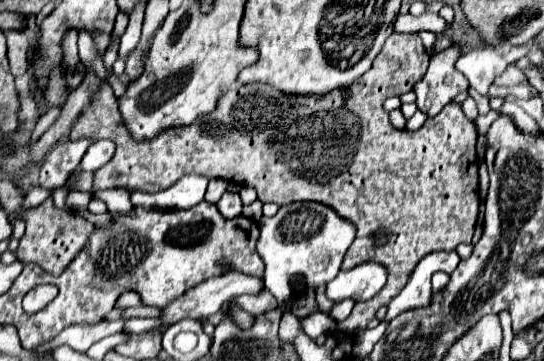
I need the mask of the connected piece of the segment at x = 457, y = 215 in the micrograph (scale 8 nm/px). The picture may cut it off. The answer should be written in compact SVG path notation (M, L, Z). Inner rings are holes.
M394 32L382 52L376 56L372 68L360 78L356 80L356 84L350 84L348 88L336 88L324 96L288 96L276 88L268 88L268 84L260 84L260 82L252 82L252 84L244 84L244 86L234 86L230 88L224 96L220 96L220 104L216 104L216 108L210 112L210 116L200 116L200 120L196 120L196 124L188 124L184 128L170 128L170 130L164 130L160 136L156 136L156 140L142 140L142 142L136 142L132 140L132 134L128 132L128 128L124 128L124 124L120 124L120 110L116 108L116 98L114 98L114 92L112 92L112 86L110 84L102 84L90 104L82 110L80 118L72 124L70 128L70 140L76 140L76 138L92 138L92 140L100 140L100 138L110 138L114 144L116 144L116 154L114 158L100 170L96 170L96 180L94 180L94 188L128 188L128 190L140 190L140 192L160 192L160 190L166 190L168 186L172 186L178 178L182 178L184 174L190 174L190 172L196 172L196 174L202 174L202 176L208 176L208 178L222 178L226 182L234 182L234 184L240 184L242 190L240 190L240 198L242 198L242 204L252 204L256 200L256 192L258 192L258 200L260 202L274 202L278 206L286 206L286 204L292 204L292 202L320 202L320 204L328 204L328 208L336 208L336 214L344 220L350 220L354 226L356 226L356 238L354 238L354 248L348 248L346 256L344 256L344 262L342 262L342 270L350 270L362 262L378 262L382 264L386 270L388 270L388 282L384 286L384 290L380 290L380 294L376 294L372 300L366 300L366 302L358 302L350 314L350 318L346 318L344 322L338 322L336 328L340 332L346 332L346 334L358 334L366 328L366 324L374 318L376 310L380 306L388 306L388 302L400 294L400 290L406 286L406 282L410 280L410 274L412 270L416 268L416 264L428 254L428 252L438 252L438 250L454 250L458 244L468 244L472 240L472 234L474 234L474 226L476 226L476 220L478 220L478 206L480 206L480 198L478 198L478 164L476 164L476 126L472 120L468 120L462 112L462 108L457 103L450 102L448 106L445 106L442 111L434 116L434 118L428 118L428 122L424 122L424 126L416 132L408 132L408 130L396 130L392 128L390 120L388 120L388 112L382 108L384 100L388 96L396 96L400 94L400 88L412 88L416 84L416 74L420 74L420 68L426 68L430 62L424 46L422 46L422 40L416 36L416 34L398 34Z

